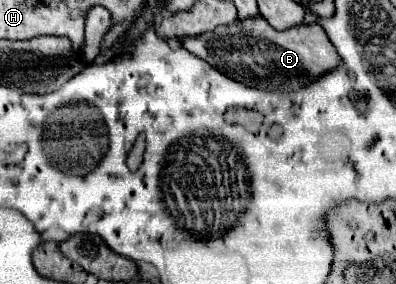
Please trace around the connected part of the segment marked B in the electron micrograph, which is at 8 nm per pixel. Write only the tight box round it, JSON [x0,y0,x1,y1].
[182,16,342,92]

